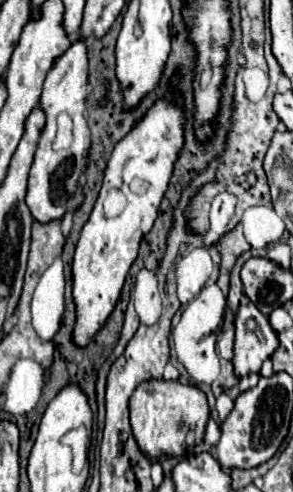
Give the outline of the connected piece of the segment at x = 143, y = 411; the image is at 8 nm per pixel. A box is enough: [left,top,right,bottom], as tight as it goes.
[130,381,210,461]

